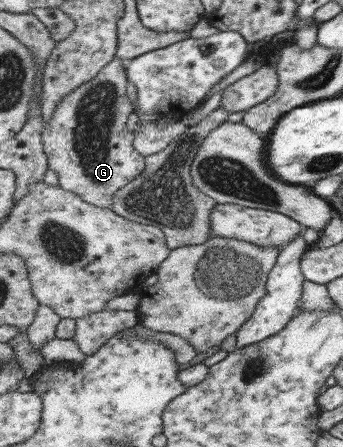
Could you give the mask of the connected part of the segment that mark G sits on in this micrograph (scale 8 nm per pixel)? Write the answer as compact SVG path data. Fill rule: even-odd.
M113 56L95 77L69 91L55 104L49 120L43 123L40 134L48 169L56 173L57 185L61 189L73 192L83 201L102 208L109 208L109 202L113 200L113 193L135 179L145 165L144 157L132 147L134 133L125 127L129 113L134 111L125 95L125 83L123 61Z

